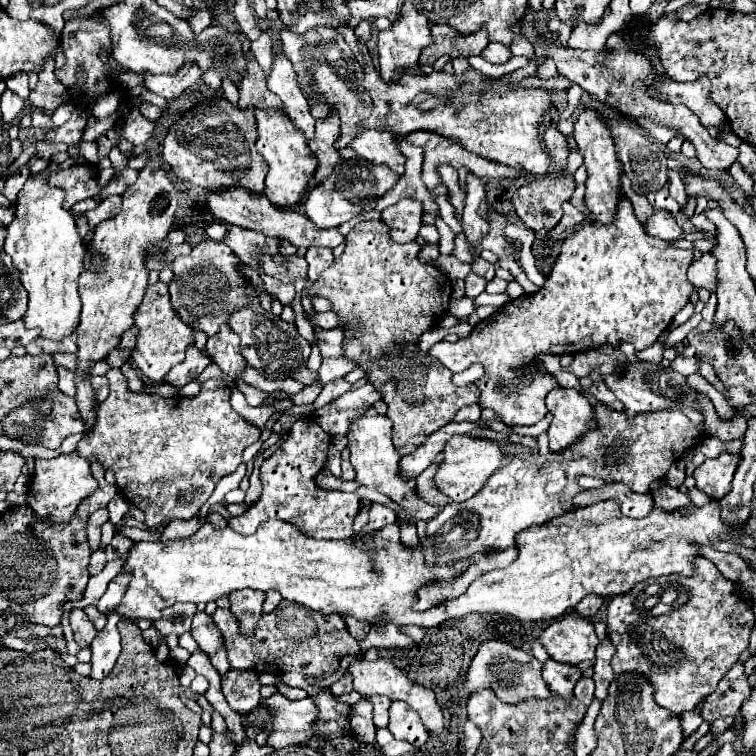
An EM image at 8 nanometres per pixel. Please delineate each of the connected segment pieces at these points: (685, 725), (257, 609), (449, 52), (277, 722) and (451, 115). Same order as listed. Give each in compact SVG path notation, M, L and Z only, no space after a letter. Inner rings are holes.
M704 700L694 710L692 710L690 714L682 714L682 716L680 716L680 726L682 726L684 740L690 738L690 736L700 728L701 723L703 723L704 720L701 716L703 704Z
M238 590L230 594L230 610L242 622L242 634L250 634L262 614L264 594L256 590Z
M436 24L432 26L432 38L434 44L422 52L420 64L432 64L440 56L450 56L450 58L476 56L490 44L486 28L480 28L472 34L462 34L446 24Z
M274 694L264 704L274 716L274 732L268 738L268 744L274 748L286 748L292 744L308 744L314 736L324 736L314 732L312 726L318 718L318 706L312 698L288 700L282 694Z
M370 58L364 72L366 90L370 92L374 102L374 110L364 122L366 128L388 128L398 134L410 134L416 130L438 132L448 138L454 138L456 142L462 142L466 150L486 154L486 158L494 158L496 162L506 162L508 166L522 166L526 172L536 176L548 174L552 160L546 154L544 140L538 130L542 116L552 108L552 98L546 88L522 88L520 82L498 84L492 82L492 76L486 76L478 70L464 82L460 82L454 74L432 72L430 76L404 74L398 82L388 84L380 78ZM422 90L430 90L432 96L440 96L442 104L430 112L422 112L418 106L412 106L412 98ZM446 96L452 96L452 106L444 104Z

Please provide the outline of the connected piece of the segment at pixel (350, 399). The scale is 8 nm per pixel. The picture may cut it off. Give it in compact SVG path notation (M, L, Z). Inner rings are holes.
M364 384L358 390L350 390L340 398L328 402L326 406L318 408L316 420L332 438L342 438L350 430L348 426L354 422L354 418L362 416L366 408L372 408L378 400L380 394L374 390L374 386Z

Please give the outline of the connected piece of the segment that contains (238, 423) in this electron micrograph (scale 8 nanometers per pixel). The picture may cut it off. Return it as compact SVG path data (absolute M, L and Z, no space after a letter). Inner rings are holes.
M112 368L106 378L110 380L110 396L98 406L98 422L94 430L80 440L76 450L86 458L96 454L104 468L114 470L120 494L130 504L144 510L144 524L148 528L156 528L164 520L194 518L214 492L218 480L238 468L242 452L260 438L260 430L230 406L230 384L226 380L206 380L196 398L160 398L132 392L120 368Z

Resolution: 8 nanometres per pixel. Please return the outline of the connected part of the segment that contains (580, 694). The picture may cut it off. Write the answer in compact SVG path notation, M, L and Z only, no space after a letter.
M580 678L578 680L578 686L574 690L574 696L584 704L584 706L590 706L590 702L594 700L594 682L590 678Z

